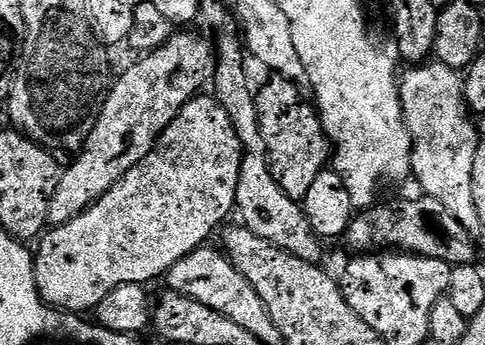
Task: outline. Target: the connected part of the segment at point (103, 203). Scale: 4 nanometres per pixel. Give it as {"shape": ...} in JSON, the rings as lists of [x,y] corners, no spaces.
{"shape":[[[201,94],[195,96],[193,100],[187,104],[183,110],[176,115],[174,122],[170,122],[170,126],[166,126],[166,130],[160,135],[159,141],[150,154],[146,154],[146,158],[142,158],[142,162],[138,162],[138,166],[134,166],[109,192],[102,194],[102,198],[98,198],[91,204],[82,214],[78,214],[78,218],[74,218],[65,224],[58,224],[49,227],[44,235],[40,237],[34,248],[34,278],[38,286],[38,294],[44,299],[45,304],[60,309],[61,312],[75,312],[77,314],[91,313],[98,306],[98,302],[102,302],[102,298],[106,298],[106,294],[110,294],[110,290],[118,290],[118,286],[126,286],[127,284],[143,284],[151,285],[151,280],[167,277],[168,272],[178,262],[182,262],[182,258],[186,258],[190,254],[194,254],[194,250],[205,247],[209,243],[208,240],[216,232],[216,227],[227,218],[233,215],[236,207],[236,191],[238,190],[238,170],[242,166],[242,154],[244,148],[240,144],[238,138],[238,130],[234,130],[234,122],[230,122],[230,114],[226,114],[226,110],[222,110],[222,106],[216,101],[215,95]]]}

